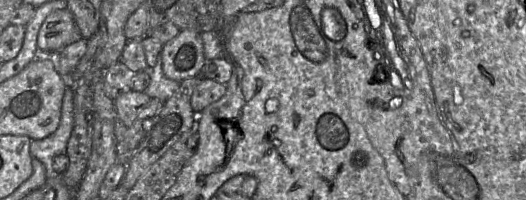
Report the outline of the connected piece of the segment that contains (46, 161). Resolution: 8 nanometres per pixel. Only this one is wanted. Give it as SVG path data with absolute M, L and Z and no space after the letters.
M72 74L63 75L62 80L65 84L65 91L62 99L61 116L57 130L44 139L31 140L30 143L30 154L32 158L38 159L44 165L46 179L58 175L52 168L52 160L56 155L65 153L73 127Z

